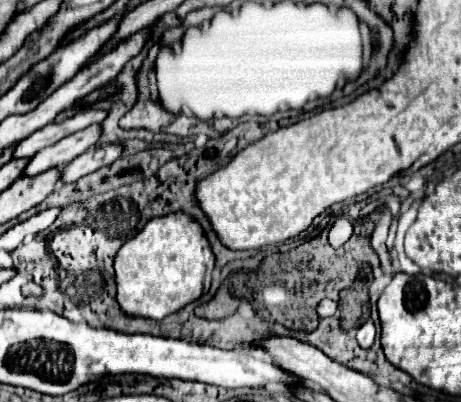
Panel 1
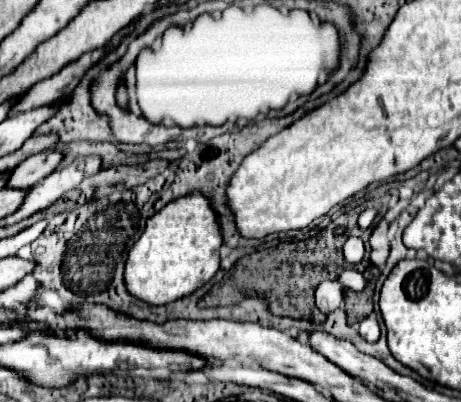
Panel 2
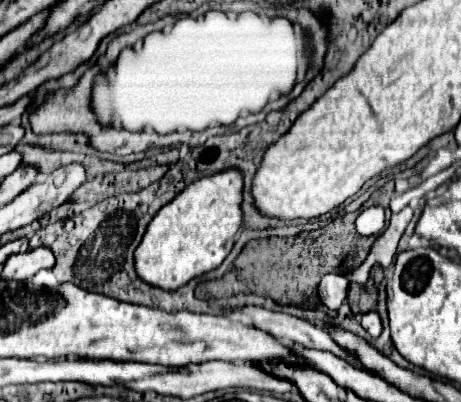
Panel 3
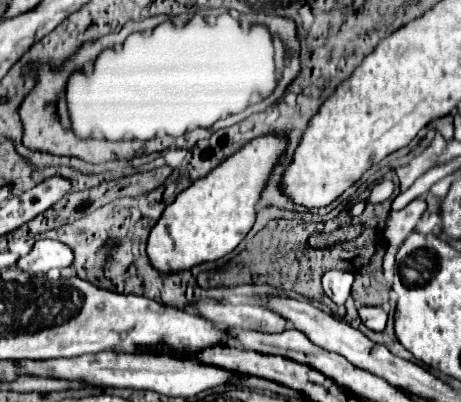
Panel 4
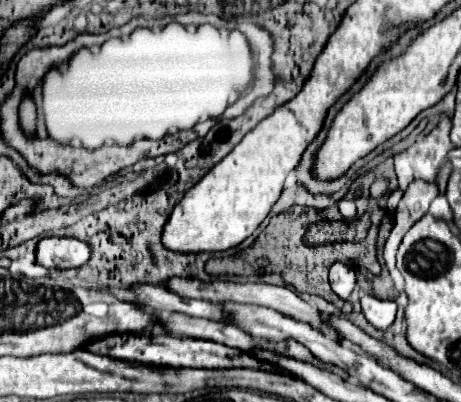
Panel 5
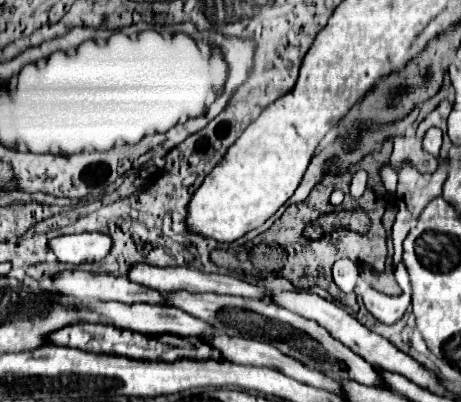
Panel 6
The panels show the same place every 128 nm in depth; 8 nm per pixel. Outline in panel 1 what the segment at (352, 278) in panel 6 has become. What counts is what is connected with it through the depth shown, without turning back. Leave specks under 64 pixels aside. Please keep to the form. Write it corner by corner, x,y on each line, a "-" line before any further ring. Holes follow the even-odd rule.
328,298
320,300
320,304
318,304
318,314
320,314
320,318
334,316
336,312
338,312
338,304
336,304
334,300
328,300

